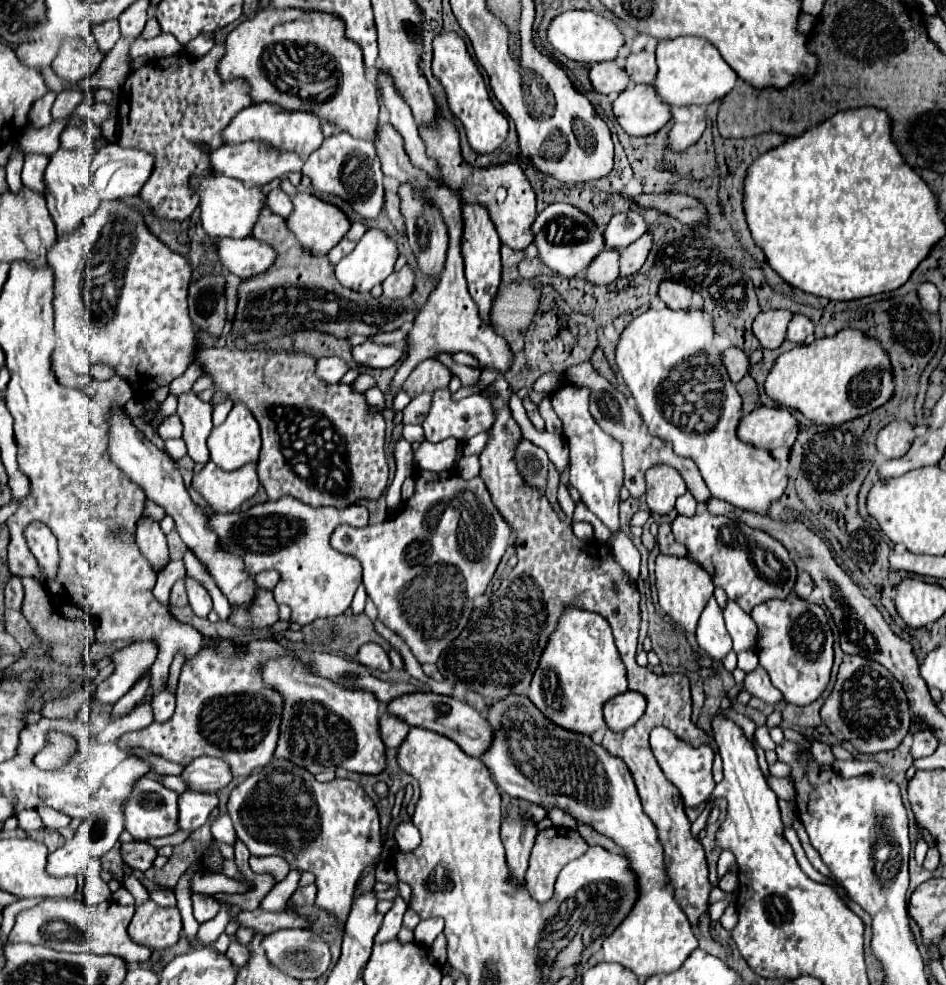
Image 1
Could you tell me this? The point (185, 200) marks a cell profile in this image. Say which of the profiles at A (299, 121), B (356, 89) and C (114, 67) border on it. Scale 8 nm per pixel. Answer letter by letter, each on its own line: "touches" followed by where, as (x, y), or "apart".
A: touches (233, 118)
B: touches (235, 78)
C: touches (125, 80)

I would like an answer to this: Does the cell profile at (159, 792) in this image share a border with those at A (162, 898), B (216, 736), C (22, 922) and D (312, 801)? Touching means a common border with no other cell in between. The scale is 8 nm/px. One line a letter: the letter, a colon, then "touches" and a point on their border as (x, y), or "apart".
A: apart
B: apart
C: apart
D: apart

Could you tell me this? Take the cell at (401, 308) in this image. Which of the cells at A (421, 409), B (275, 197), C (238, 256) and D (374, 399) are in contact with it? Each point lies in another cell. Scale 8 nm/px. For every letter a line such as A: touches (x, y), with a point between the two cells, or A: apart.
A: apart
B: touches (275, 213)
C: touches (273, 262)
D: apart

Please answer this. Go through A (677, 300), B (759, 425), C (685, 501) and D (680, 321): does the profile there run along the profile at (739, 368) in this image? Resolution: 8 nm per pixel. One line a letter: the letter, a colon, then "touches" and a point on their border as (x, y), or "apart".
A: apart
B: apart
C: apart
D: touches (726, 369)

